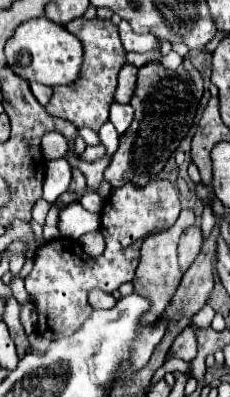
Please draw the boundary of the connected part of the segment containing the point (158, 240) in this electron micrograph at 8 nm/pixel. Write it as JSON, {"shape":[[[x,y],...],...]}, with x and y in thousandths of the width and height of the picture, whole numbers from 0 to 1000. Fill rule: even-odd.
{"shape":[[[787,529],[778,554],[735,579],[665,589],[665,594],[648,594],[639,605],[622,607],[609,630],[609,662],[578,703],[578,733],[630,746],[657,761],[639,791],[622,791],[613,801],[622,819],[674,811],[700,796],[700,786],[726,776],[726,766],[743,761],[743,751],[752,751],[752,741],[761,741],[761,730],[770,730],[770,720],[787,710],[796,690],[778,680],[778,665],[770,665],[770,610],[787,599],[796,579],[839,569],[839,559],[848,559],[848,539],[830,529]]]}

